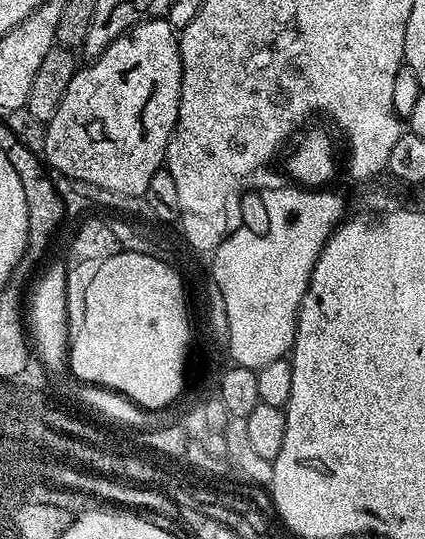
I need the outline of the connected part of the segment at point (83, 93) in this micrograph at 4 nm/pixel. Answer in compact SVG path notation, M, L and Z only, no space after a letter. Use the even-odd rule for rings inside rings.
M163 17L146 19L114 39L88 63L88 67L76 70L69 89L65 89L65 97L61 97L61 105L57 105L57 113L45 124L42 158L52 172L60 171L76 184L89 182L117 194L146 196L153 173L164 166L167 146L177 125L181 57L176 28Z

